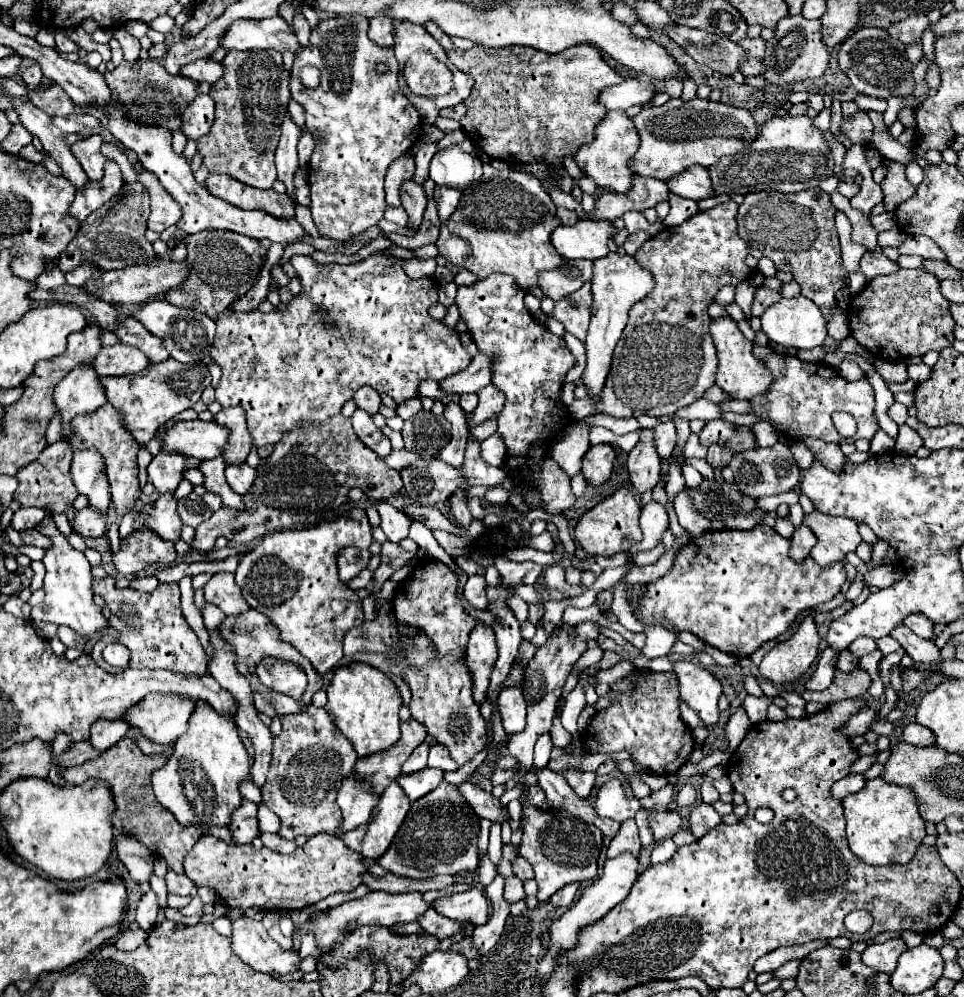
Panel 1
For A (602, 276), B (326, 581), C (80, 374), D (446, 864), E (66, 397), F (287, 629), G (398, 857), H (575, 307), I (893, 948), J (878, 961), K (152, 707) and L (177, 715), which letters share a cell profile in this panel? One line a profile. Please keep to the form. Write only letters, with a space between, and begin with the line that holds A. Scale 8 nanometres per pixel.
A
B F
C E
D G
H
I J
K L

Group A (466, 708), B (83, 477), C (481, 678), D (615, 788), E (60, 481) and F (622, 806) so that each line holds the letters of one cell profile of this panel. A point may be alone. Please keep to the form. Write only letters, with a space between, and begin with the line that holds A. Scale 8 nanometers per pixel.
A
B
C
D F
E

